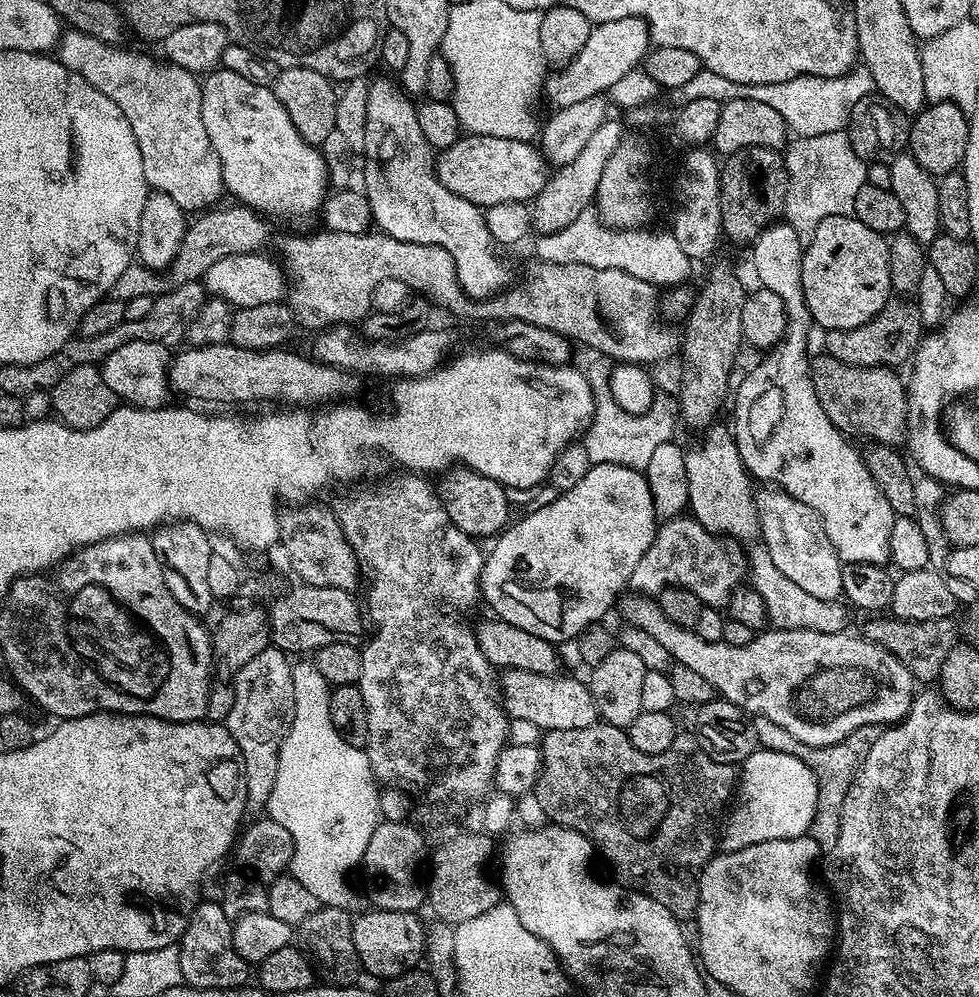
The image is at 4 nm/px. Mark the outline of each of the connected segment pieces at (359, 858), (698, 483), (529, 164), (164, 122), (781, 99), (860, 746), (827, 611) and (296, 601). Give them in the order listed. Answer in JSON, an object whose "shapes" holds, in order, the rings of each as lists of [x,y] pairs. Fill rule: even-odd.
{"shapes":[[[[304,658],[292,665],[292,681],[294,682],[294,718],[290,722],[290,730],[286,734],[286,738],[282,742],[282,750],[278,754],[278,770],[274,774],[274,788],[270,790],[270,796],[266,805],[267,819],[278,822],[278,826],[286,826],[286,830],[292,839],[292,863],[290,865],[290,875],[298,878],[298,882],[302,882],[302,886],[306,886],[306,890],[310,890],[310,894],[314,894],[320,898],[320,903],[325,908],[335,908],[337,904],[348,904],[348,892],[344,892],[344,896],[340,896],[340,872],[353,871],[363,861],[366,845],[370,842],[370,836],[374,832],[374,826],[380,821],[380,794],[381,789],[378,787],[376,775],[372,773],[370,766],[370,758],[364,748],[351,748],[344,741],[342,734],[338,734],[338,730],[334,730],[334,722],[330,722],[330,698],[332,697],[332,688],[326,682],[326,678],[322,678],[322,674],[318,674],[318,666],[311,659]]],[[[720,422],[713,423],[708,430],[700,444],[684,453],[686,479],[689,482],[687,507],[703,528],[715,532],[717,536],[733,541],[736,539],[736,542],[755,541],[760,535],[760,523],[754,481],[746,470],[743,456],[738,454],[736,437],[729,429],[727,432]]],[[[464,134],[454,146],[439,153],[436,177],[446,190],[485,210],[499,203],[532,202],[548,184],[550,164],[541,149],[527,140]]],[[[70,30],[58,46],[58,59],[86,78],[94,90],[102,90],[126,114],[142,154],[149,189],[166,194],[186,214],[203,213],[217,203],[220,195],[225,195],[226,189],[220,159],[210,146],[206,126],[202,126],[201,81],[177,64],[159,64],[126,49]]],[[[857,66],[851,72],[847,72],[844,76],[838,78],[822,78],[821,76],[799,76],[798,78],[790,78],[786,82],[774,82],[773,84],[747,84],[746,82],[730,82],[730,78],[722,78],[722,74],[714,74],[714,70],[701,67],[698,74],[694,74],[694,78],[690,78],[690,82],[686,82],[686,86],[675,89],[674,96],[677,96],[681,105],[692,102],[698,98],[716,99],[720,104],[725,104],[731,100],[738,98],[746,98],[750,102],[763,102],[766,106],[778,110],[778,114],[782,114],[782,118],[788,123],[789,129],[797,137],[805,136],[813,137],[818,134],[829,134],[835,131],[845,131],[848,126],[848,120],[852,116],[854,106],[858,102],[862,102],[866,97],[873,95],[877,91],[874,78],[868,73],[868,69],[864,66]]],[[[867,724],[854,734],[850,734],[841,744],[831,744],[825,748],[792,748],[792,754],[797,756],[816,775],[818,782],[818,806],[812,819],[810,835],[814,842],[818,842],[821,853],[826,854],[834,850],[834,842],[838,842],[838,830],[842,830],[842,806],[846,802],[846,794],[852,785],[856,771],[862,766],[866,754],[870,754],[870,746],[878,742],[882,731],[879,724]]],[[[757,546],[750,552],[750,586],[758,590],[758,594],[762,594],[762,602],[766,602],[768,619],[776,628],[842,632],[849,627],[849,609],[843,603],[814,598],[814,594],[806,594],[806,590],[801,590],[795,582],[790,582],[790,578],[786,578],[786,574],[782,574],[782,570],[774,566],[768,549],[763,546]]],[[[305,583],[297,587],[289,587],[283,596],[271,601],[267,609],[267,629],[275,647],[289,654],[314,654],[335,640],[352,642],[357,639],[355,636],[360,632],[362,612],[356,609],[356,596],[351,591]]]]}

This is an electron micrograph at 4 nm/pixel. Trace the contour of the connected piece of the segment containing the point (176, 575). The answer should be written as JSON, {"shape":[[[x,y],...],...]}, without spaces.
{"shape":[[[179,521],[172,525],[165,525],[158,528],[151,537],[155,554],[163,568],[163,577],[166,578],[167,589],[187,612],[199,616],[214,606],[210,594],[211,584],[207,581],[207,574],[210,567],[210,558],[214,551],[214,545],[210,542],[211,537],[204,529],[197,524],[188,521]]]}

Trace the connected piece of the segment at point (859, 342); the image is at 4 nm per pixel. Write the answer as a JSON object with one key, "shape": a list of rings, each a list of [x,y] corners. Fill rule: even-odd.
{"shape":[[[904,298],[893,299],[870,322],[854,330],[827,330],[823,333],[824,348],[827,355],[838,358],[859,368],[899,369],[899,364],[907,365],[916,355],[916,348],[925,335],[926,327],[919,314],[919,306]]]}

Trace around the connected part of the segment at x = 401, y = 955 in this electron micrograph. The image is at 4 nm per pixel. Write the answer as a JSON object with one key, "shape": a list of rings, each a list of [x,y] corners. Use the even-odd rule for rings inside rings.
{"shape":[[[373,908],[367,911],[359,913],[352,924],[354,946],[358,950],[361,969],[367,975],[369,973],[382,978],[381,980],[413,971],[424,958],[426,928],[419,920],[421,917],[417,913],[406,911],[378,911]]]}

